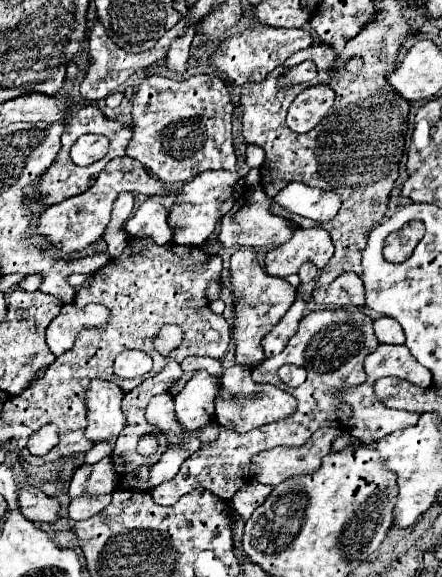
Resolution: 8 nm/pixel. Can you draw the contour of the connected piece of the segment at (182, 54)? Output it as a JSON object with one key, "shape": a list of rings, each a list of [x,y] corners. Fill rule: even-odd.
{"shape":[[[189,25],[185,29],[185,35],[179,37],[177,41],[173,41],[173,45],[169,45],[167,51],[167,67],[175,73],[185,73],[187,71],[187,59],[189,59],[189,45],[193,41],[195,35],[195,25]]]}

